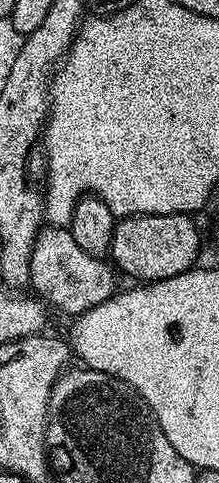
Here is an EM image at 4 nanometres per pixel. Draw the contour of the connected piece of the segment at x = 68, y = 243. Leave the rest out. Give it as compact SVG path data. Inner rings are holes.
M69 228L39 229L32 247L29 288L35 289L33 292L47 306L55 305L60 312L71 315L88 311L114 296L116 292L114 277L116 278L115 270L103 258L88 255L88 251L83 251L76 244L76 239L72 239Z

